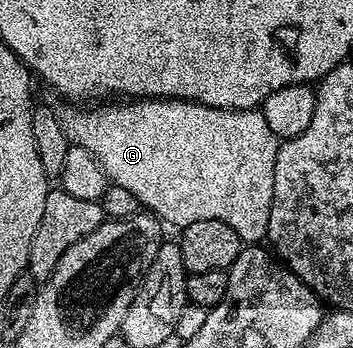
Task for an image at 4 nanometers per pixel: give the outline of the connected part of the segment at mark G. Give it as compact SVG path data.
M181 98L112 100L91 108L68 109L72 110L61 109L59 116L69 143L86 148L106 172L109 183L127 188L161 223L183 228L194 220L222 220L238 232L241 243L260 244L267 239L274 200L274 160L280 142L259 109L223 110Z

